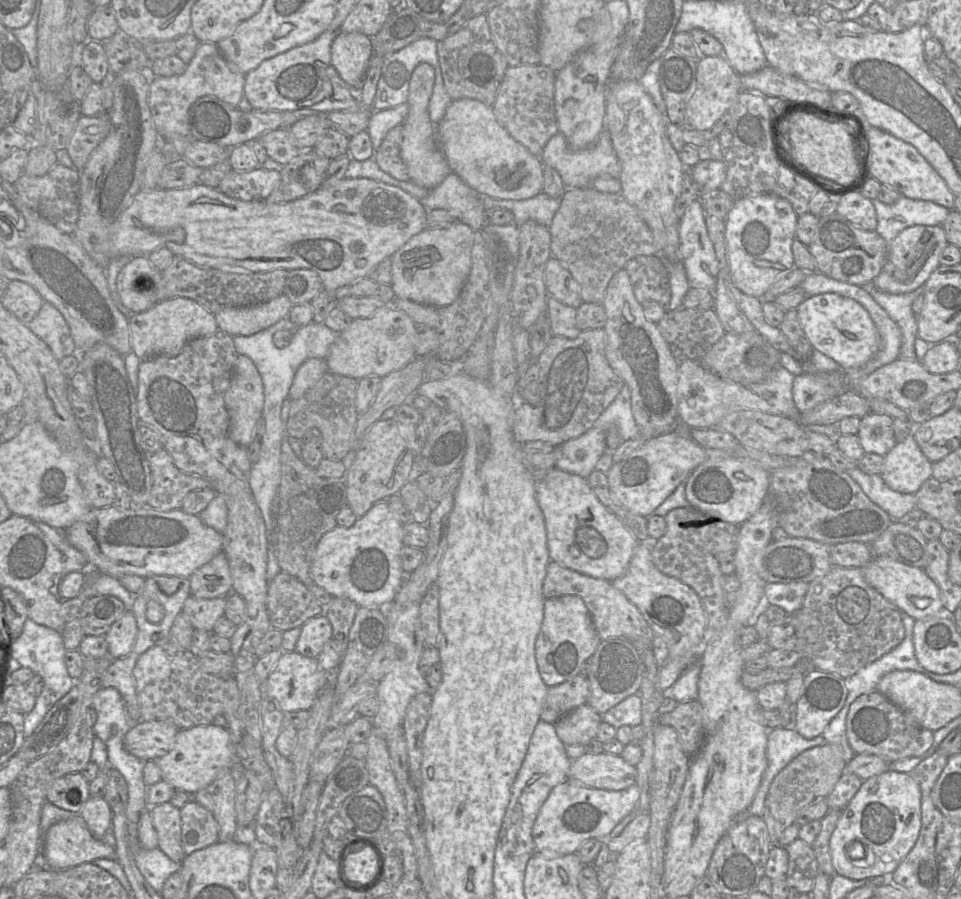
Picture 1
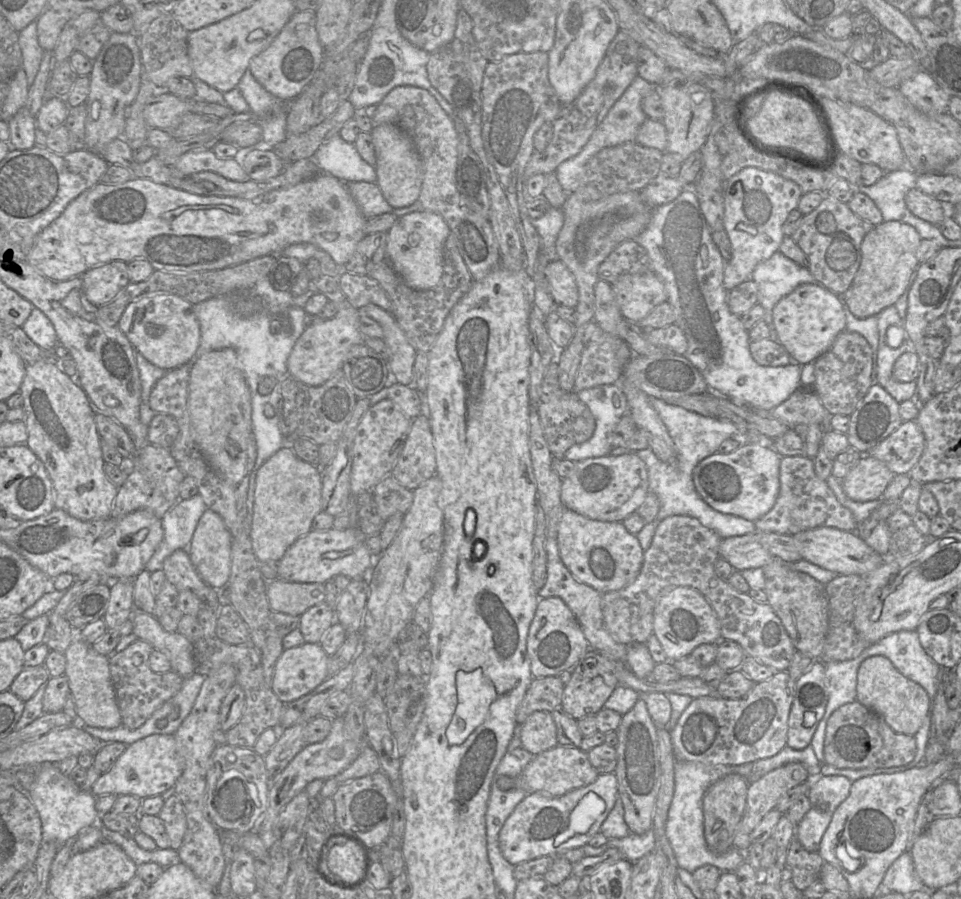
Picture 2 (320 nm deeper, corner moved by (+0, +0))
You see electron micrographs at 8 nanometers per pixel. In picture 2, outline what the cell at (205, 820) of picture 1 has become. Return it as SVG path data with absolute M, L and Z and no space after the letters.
M172 795L165 800L158 816L164 823L170 840L170 848L178 850L187 828L186 814L180 798Z

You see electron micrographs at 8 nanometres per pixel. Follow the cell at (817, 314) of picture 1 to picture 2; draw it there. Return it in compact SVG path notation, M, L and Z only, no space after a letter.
M804 283L775 305L773 323L791 362L804 365L813 363L832 346L838 334L846 329L846 315L837 294L823 285Z

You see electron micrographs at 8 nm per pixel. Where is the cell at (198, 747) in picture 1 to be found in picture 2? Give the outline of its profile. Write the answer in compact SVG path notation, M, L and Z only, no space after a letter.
M154 734L128 745L112 768L93 784L91 792L95 797L104 794L133 795L139 799L160 796L174 787L183 769L184 758L177 750L174 734Z

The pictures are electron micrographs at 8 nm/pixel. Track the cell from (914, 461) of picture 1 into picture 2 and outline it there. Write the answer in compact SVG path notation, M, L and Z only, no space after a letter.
M863 455L842 479L843 491L857 502L881 499L881 495L895 474L882 461Z

